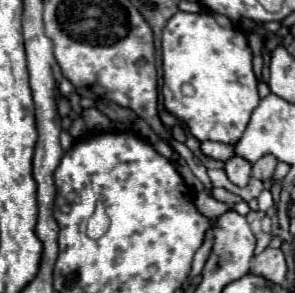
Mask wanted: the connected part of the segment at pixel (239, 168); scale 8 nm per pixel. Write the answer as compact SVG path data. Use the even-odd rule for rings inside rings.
M233 155L229 161L225 161L225 171L231 183L237 187L245 187L251 177L251 163L247 159L241 159L239 155Z

